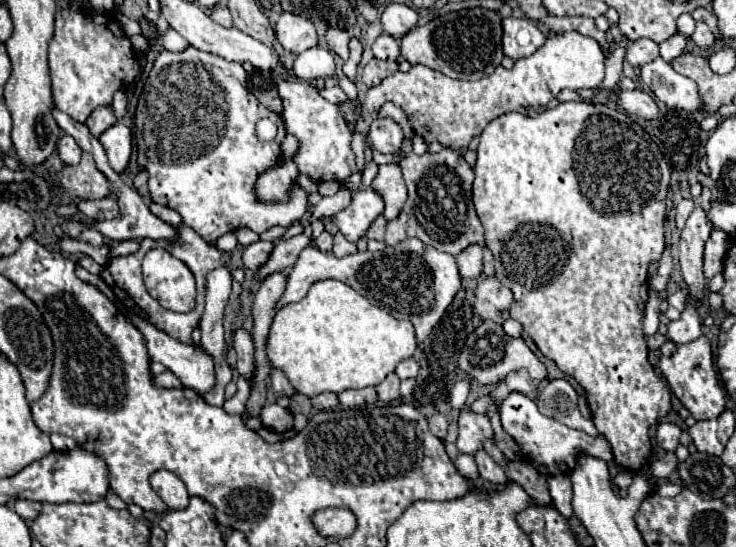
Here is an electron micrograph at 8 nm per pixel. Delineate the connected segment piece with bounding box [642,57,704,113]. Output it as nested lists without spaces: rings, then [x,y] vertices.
[[[662,57],[646,63],[642,67],[642,81],[650,87],[650,91],[664,101],[670,109],[682,109],[690,113],[702,113],[704,101],[700,101],[700,93],[696,83],[672,69]]]

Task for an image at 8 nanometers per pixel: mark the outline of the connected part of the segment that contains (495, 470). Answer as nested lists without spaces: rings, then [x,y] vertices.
[[[478,451],[474,455],[474,459],[476,459],[476,465],[478,465],[478,471],[480,471],[480,479],[482,481],[488,481],[492,485],[504,485],[504,483],[510,481],[508,475],[504,479],[504,469],[500,465],[496,465],[486,451]]]

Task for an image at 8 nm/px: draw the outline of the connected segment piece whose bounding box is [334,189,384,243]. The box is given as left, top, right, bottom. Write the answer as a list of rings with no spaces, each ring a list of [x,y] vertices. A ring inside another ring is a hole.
[[[366,189],[354,193],[352,203],[334,217],[334,223],[348,241],[356,243],[360,237],[366,235],[368,227],[382,211],[384,211],[382,197],[374,189]]]

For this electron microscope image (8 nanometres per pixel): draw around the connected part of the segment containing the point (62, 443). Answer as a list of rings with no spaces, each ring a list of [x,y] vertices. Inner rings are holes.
[[[60,433],[50,435],[50,441],[52,441],[52,447],[54,447],[56,451],[68,451],[68,449],[76,449],[76,447],[78,447],[76,441],[72,441],[70,437],[60,435]]]

